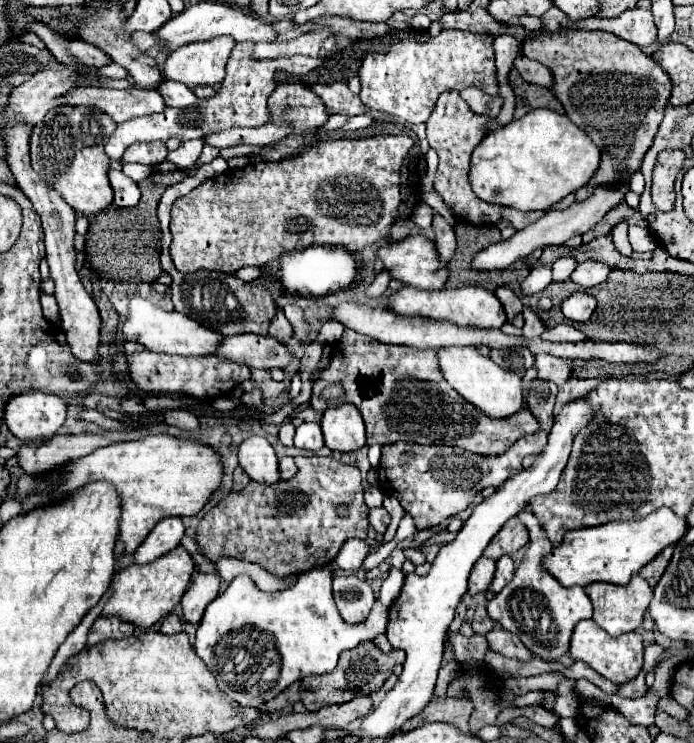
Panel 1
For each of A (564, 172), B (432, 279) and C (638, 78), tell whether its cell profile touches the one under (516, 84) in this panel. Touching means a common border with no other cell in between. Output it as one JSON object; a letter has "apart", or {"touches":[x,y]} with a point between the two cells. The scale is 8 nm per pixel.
{"A":{"touches":[539,108]},"B":"apart","C":{"touches":[558,100]}}

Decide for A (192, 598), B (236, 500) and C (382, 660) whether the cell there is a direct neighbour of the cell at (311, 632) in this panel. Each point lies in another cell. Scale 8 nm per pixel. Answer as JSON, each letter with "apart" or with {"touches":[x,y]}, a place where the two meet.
{"A":{"touches":[205,608]},"B":{"touches":[311,568]},"C":{"touches":[337,661]}}

